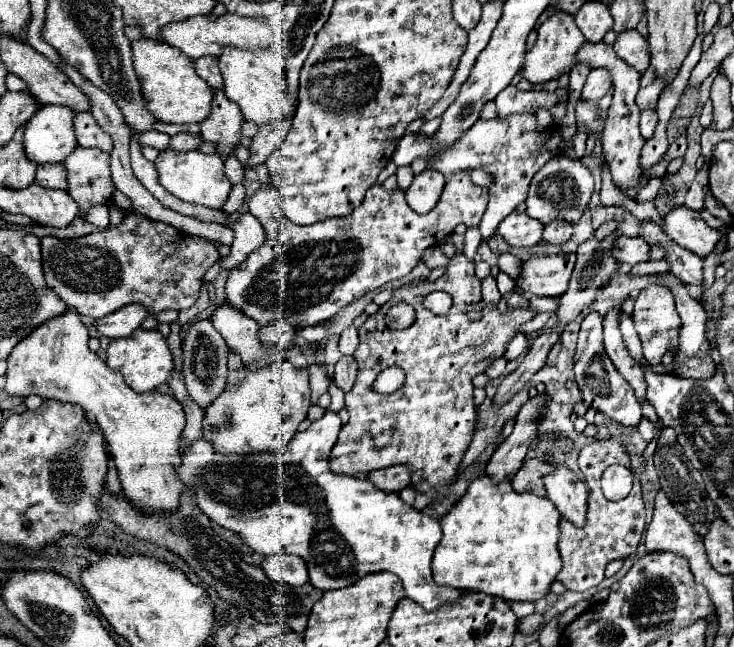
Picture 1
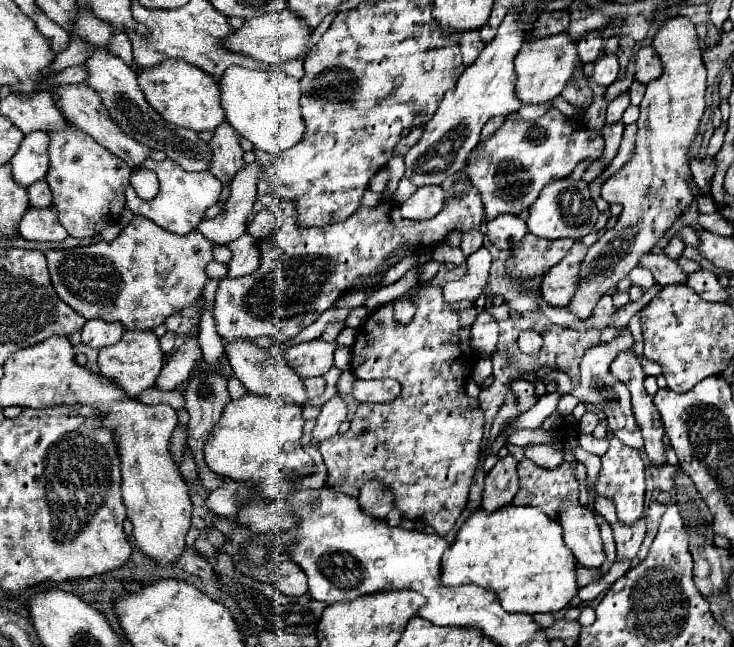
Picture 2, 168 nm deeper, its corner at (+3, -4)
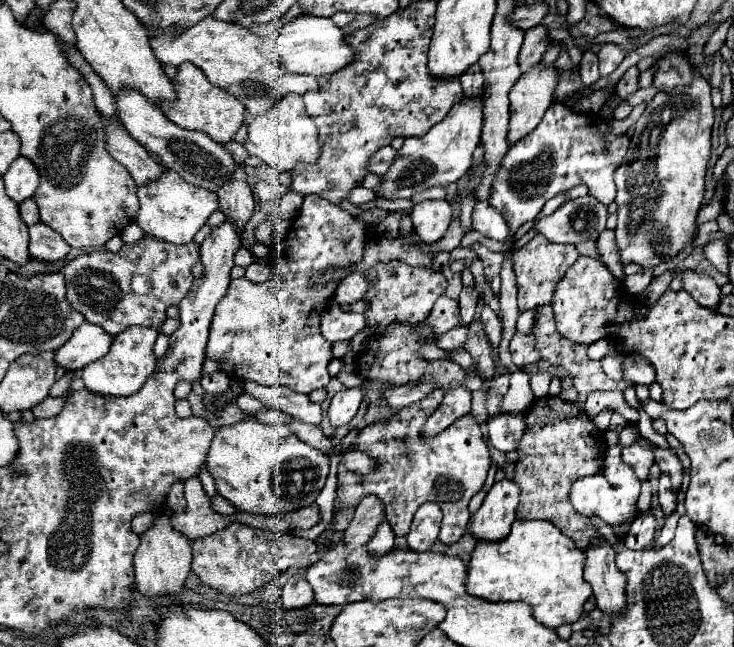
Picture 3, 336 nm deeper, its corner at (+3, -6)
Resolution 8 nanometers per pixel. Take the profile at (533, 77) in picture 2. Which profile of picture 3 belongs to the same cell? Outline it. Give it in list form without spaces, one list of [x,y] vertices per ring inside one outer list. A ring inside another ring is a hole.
[[[533,66],[525,72],[517,84],[513,86],[509,100],[511,100],[511,122],[507,140],[513,142],[525,138],[525,134],[533,132],[535,126],[541,122],[545,110],[553,104],[553,92],[557,88],[557,70]]]

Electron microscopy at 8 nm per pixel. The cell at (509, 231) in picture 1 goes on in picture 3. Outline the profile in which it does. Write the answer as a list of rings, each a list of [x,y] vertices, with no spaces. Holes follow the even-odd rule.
[[[477,200],[471,220],[473,220],[473,230],[481,232],[483,236],[499,240],[499,242],[509,240],[509,226],[507,226],[505,218],[497,210],[493,210],[493,206],[489,202]]]

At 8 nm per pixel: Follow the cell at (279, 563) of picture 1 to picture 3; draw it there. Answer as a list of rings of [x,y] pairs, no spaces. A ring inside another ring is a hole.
[[[301,574],[291,576],[285,590],[283,590],[283,606],[285,606],[285,610],[305,608],[311,602],[313,602],[313,596],[311,596],[309,582]]]

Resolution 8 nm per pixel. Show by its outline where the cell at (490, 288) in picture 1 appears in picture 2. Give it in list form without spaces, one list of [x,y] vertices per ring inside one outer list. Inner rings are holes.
[[[483,308],[477,316],[477,320],[471,326],[471,346],[477,354],[481,356],[489,356],[493,354],[495,346],[497,346],[497,338],[499,338],[499,324],[497,320],[489,314],[487,308]]]

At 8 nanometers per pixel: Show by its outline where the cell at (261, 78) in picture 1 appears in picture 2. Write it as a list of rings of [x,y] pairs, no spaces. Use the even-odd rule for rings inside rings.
[[[229,66],[217,80],[227,122],[255,148],[267,154],[279,154],[303,138],[305,126],[299,108],[299,80],[275,70],[251,70]]]

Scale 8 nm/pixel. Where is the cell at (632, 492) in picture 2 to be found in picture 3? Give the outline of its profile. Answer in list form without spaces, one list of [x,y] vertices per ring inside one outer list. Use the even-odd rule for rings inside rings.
[[[635,442],[635,444],[627,446],[627,448],[623,448],[623,462],[627,462],[635,470],[635,474],[639,476],[641,482],[647,480],[649,468],[655,464],[655,454],[653,454],[655,448],[657,446],[649,444],[649,442],[647,444]]]

